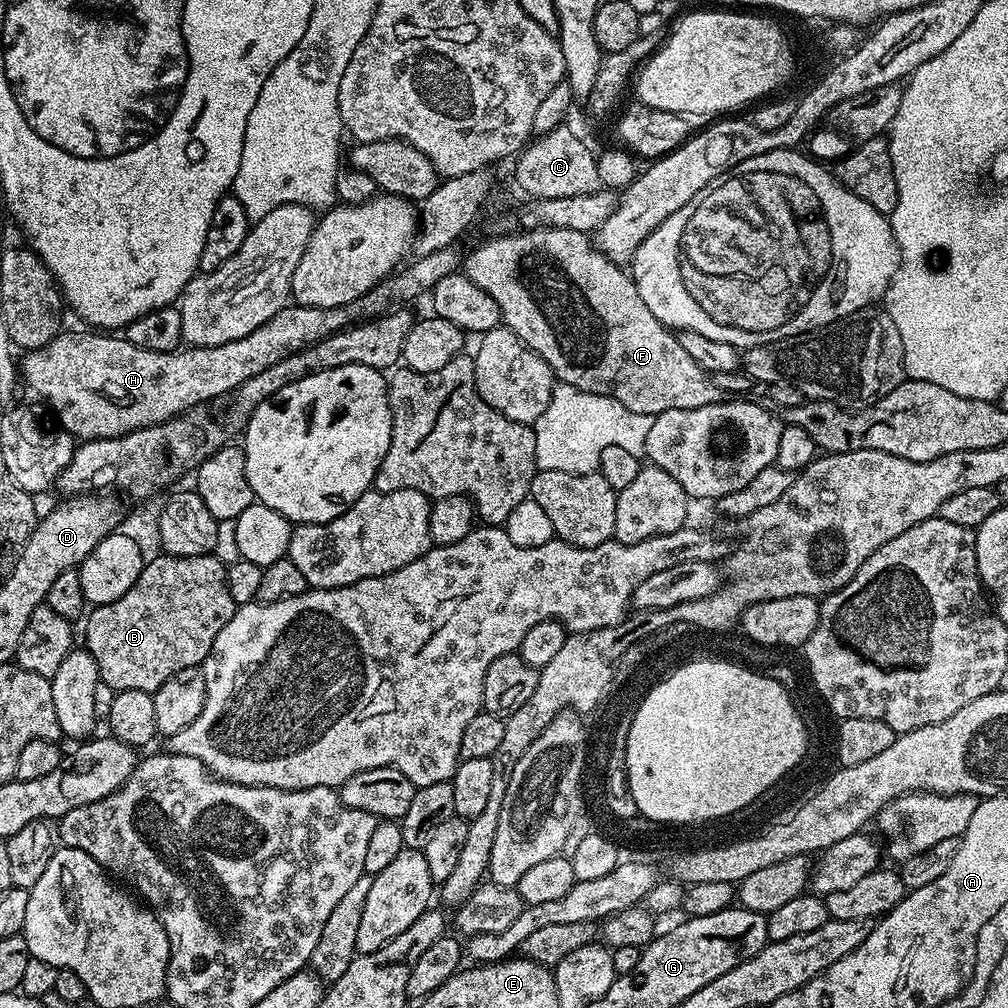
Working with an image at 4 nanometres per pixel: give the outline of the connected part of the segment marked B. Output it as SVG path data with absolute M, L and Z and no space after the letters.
M159 554L147 561L144 568L138 574L138 578L134 582L134 586L130 586L130 590L126 590L126 594L122 594L122 598L118 598L109 604L97 604L87 613L88 625L84 628L84 640L88 653L94 658L94 662L98 662L98 674L100 675L100 683L110 686L113 690L121 692L122 690L142 690L143 692L156 692L158 686L162 686L162 682L166 682L166 678L174 678L174 674L178 674L178 670L186 670L187 668L198 668L203 665L204 660L210 654L210 646L214 646L214 638L218 638L218 630L222 630L222 626L226 626L226 622L230 622L230 618L236 613L238 605L234 602L234 598L230 598L230 590L226 586L226 574L228 569L225 561L219 560L219 555L209 554L206 556L169 556L167 554Z

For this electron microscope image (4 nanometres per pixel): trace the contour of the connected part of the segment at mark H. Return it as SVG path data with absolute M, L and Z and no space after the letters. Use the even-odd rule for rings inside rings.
M449 246L442 250L434 250L425 256L419 255L405 272L397 271L395 274L388 275L366 294L362 294L362 298L354 298L354 302L346 302L342 306L315 308L293 303L274 314L268 322L259 326L253 333L225 345L188 346L183 350L155 352L149 348L143 348L141 344L131 344L120 334L105 334L100 330L84 330L88 332L64 330L46 346L23 353L22 380L23 383L25 380L56 411L55 419L59 427L69 432L77 441L110 439L118 435L130 434L139 428L149 428L172 420L187 408L193 408L207 400L227 396L242 382L254 378L254 374L262 374L262 370L274 366L274 362L282 362L282 358L300 352L330 334L341 332L344 328L351 328L377 314L387 313L395 306L407 305L409 303L407 300L412 300L423 292L424 295L431 293L435 284L442 282L442 278L446 278L451 272L461 267L461 253L458 254L455 250L455 247Z

